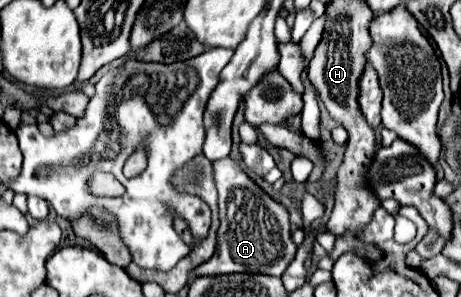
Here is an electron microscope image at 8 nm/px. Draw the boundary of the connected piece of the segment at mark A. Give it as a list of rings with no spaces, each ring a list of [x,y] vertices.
[[[232,157],[214,163],[214,181],[220,203],[218,247],[206,263],[194,269],[194,275],[264,273],[280,277],[298,249],[292,241],[290,215],[286,207],[274,201],[262,187],[258,187]]]

